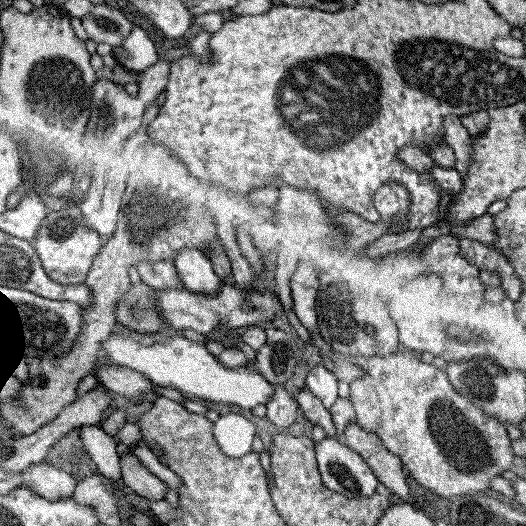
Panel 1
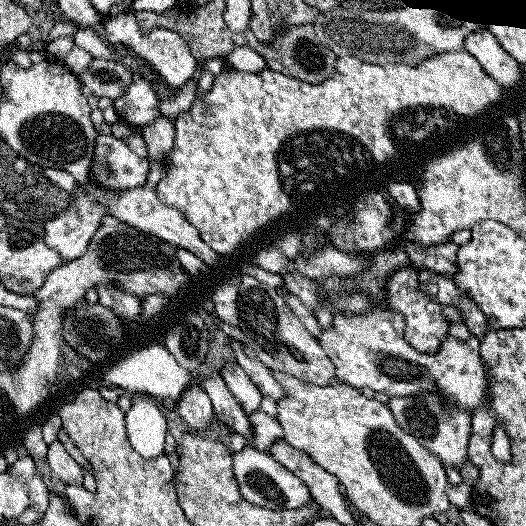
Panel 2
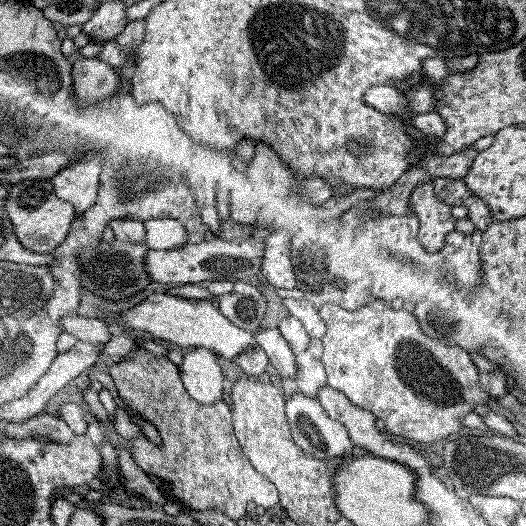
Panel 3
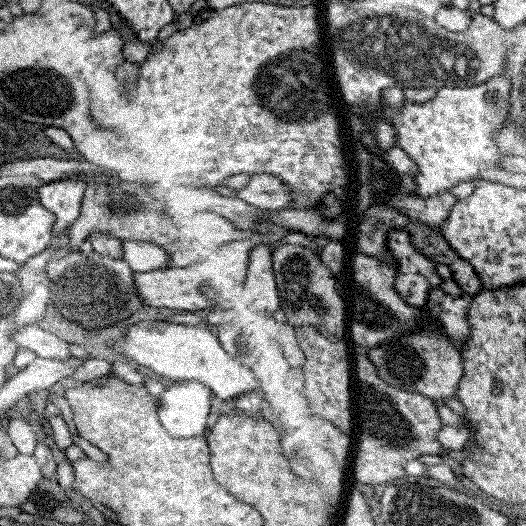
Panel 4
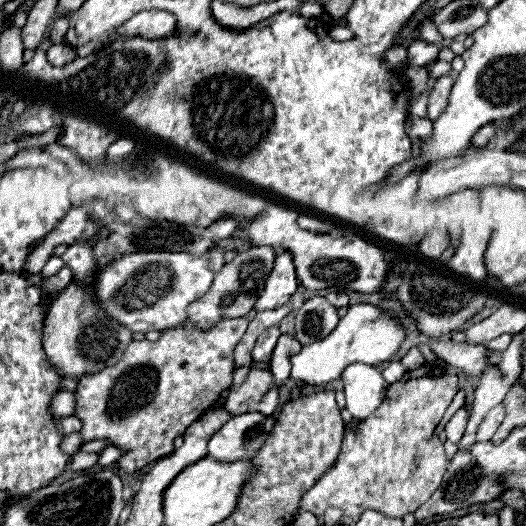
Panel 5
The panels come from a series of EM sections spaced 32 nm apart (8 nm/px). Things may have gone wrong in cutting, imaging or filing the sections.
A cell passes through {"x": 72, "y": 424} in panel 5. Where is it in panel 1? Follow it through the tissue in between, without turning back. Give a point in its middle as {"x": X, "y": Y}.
{"x": 525, "y": 447}

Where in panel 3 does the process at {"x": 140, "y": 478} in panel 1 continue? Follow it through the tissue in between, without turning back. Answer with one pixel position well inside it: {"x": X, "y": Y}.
{"x": 125, "y": 426}

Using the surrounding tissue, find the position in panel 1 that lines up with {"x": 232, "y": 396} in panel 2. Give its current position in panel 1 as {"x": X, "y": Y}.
{"x": 315, "y": 395}

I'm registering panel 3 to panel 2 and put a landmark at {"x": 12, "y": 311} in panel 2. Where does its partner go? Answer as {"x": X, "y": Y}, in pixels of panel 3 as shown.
{"x": 36, "y": 268}

